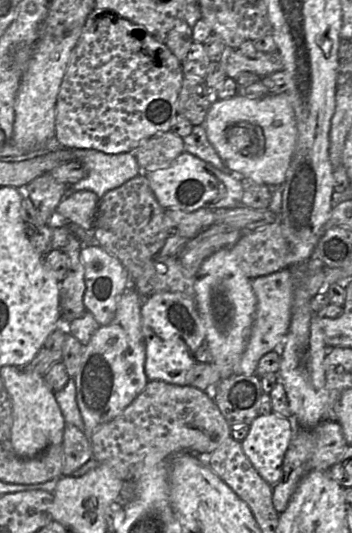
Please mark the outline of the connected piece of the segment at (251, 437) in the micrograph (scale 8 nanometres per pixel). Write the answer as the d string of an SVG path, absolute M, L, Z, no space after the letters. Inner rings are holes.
M274 412L258 415L241 441L242 449L260 476L271 486L282 477L282 465L289 447L295 419Z

